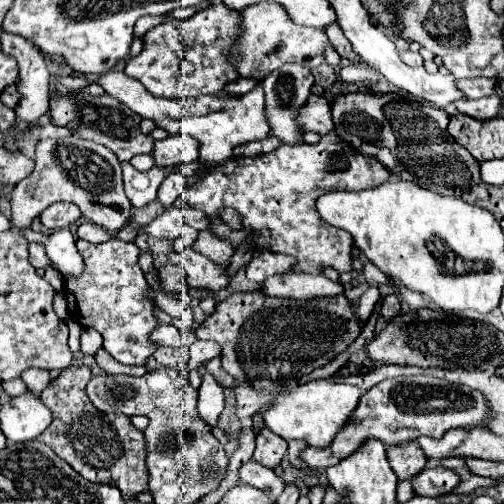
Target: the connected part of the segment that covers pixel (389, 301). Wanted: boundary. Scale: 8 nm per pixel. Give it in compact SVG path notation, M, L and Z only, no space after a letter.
M387 294L383 298L383 306L381 306L381 314L389 320L389 318L395 318L397 314L401 312L401 300L397 294Z

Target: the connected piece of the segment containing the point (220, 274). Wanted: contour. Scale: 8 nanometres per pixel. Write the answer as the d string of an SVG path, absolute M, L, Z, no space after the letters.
M186 248L179 252L173 250L175 265L179 265L187 272L187 280L191 288L203 288L203 290L221 290L229 286L231 274L227 274L225 266L219 266L211 262L209 258L193 252L192 248Z

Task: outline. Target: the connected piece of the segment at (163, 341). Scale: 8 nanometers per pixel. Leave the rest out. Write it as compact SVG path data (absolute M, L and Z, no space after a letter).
M161 324L153 332L153 342L159 342L159 346L181 346L183 338L173 324Z

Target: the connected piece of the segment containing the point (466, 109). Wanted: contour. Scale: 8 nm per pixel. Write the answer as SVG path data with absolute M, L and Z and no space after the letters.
M491 96L491 98L481 98L481 100L471 100L471 102L459 102L457 110L461 114L467 114L475 120L491 120L499 114L501 108L501 100L499 96Z

